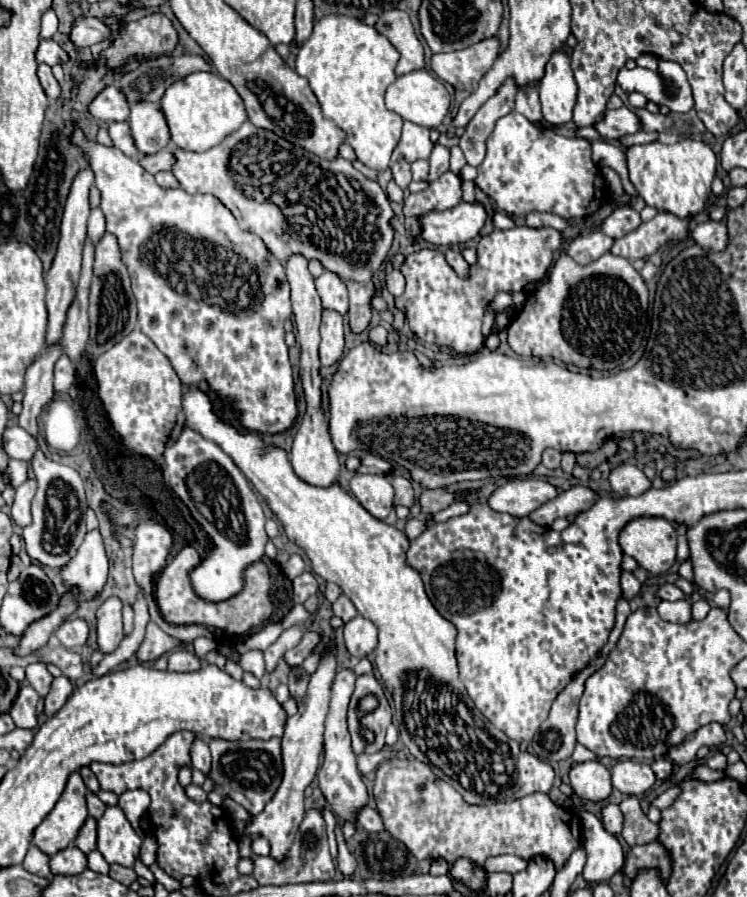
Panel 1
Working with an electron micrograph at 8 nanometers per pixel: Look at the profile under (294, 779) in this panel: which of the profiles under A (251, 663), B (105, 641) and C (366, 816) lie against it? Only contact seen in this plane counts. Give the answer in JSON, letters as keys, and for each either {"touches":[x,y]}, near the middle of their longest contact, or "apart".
{"A":"apart","B":"apart","C":"apart"}

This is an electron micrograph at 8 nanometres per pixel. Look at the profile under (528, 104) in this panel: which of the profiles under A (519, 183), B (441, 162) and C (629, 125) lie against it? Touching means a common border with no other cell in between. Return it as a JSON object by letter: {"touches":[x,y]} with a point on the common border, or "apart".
{"A":{"touches":[526,118]},"B":"apart","C":"apart"}

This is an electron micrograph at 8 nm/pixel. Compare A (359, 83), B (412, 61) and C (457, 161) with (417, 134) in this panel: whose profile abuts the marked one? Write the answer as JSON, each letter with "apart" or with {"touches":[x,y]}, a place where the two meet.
{"A":{"touches":[397,142]},"B":"apart","C":"apart"}

